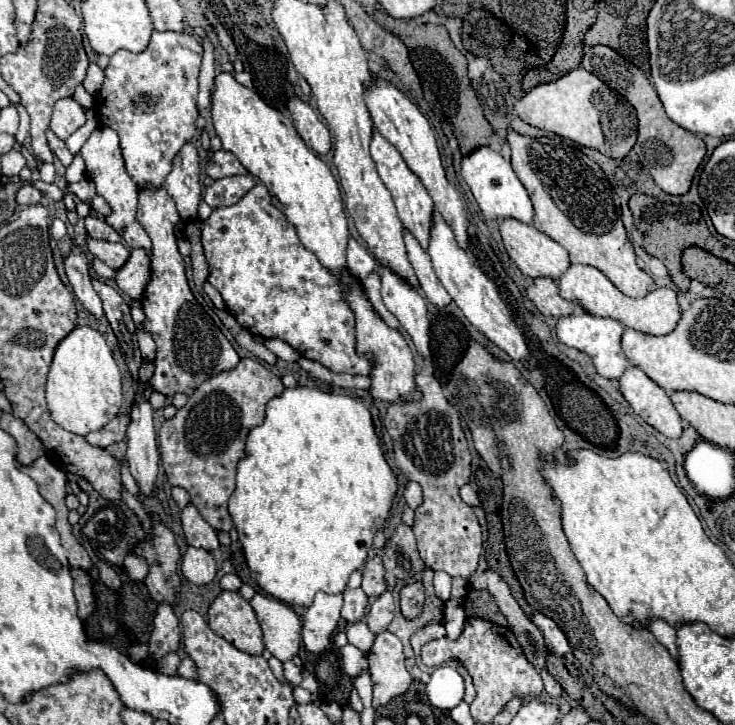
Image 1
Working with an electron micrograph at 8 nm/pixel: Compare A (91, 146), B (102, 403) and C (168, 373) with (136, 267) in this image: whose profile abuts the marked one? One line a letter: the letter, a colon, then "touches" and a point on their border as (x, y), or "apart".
A: touches (140, 247)
B: apart
C: touches (149, 277)

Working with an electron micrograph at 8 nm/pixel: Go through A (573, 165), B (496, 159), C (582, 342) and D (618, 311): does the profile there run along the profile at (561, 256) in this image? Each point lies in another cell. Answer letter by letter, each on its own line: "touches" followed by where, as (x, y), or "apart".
A: touches (553, 239)
B: touches (515, 219)
C: apart
D: touches (564, 272)

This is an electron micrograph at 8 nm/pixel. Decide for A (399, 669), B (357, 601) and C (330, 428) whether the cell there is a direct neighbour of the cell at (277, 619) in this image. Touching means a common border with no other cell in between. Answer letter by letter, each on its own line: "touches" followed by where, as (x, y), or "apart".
A: apart
B: apart
C: touches (278, 599)

